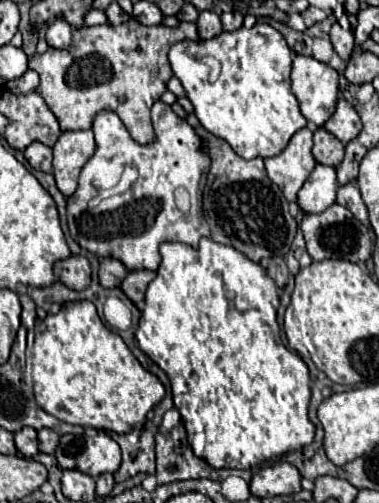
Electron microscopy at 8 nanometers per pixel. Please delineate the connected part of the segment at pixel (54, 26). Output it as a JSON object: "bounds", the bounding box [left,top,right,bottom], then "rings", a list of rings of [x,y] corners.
{"bounds":[46,19,72,49],"rings":[[[54,19],[50,25],[48,25],[48,31],[46,31],[46,41],[50,47],[56,47],[56,49],[66,49],[72,41],[72,27],[68,21],[64,19]]]}

